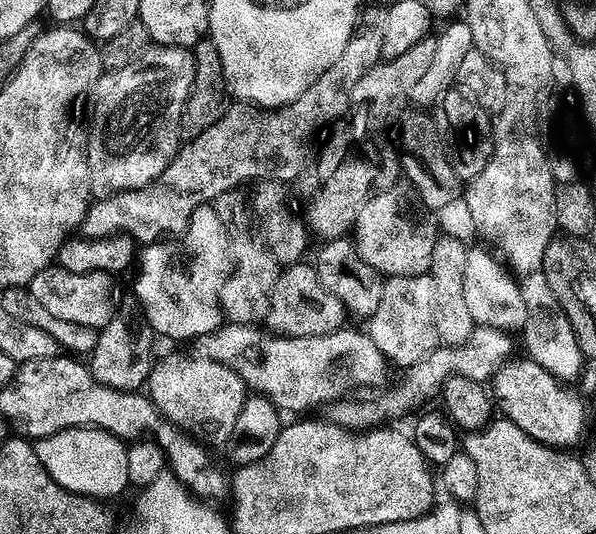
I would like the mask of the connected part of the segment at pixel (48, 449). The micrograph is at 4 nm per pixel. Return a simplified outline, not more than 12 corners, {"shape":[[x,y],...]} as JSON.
{"shape":[[98,427],[34,443],[65,491],[111,501],[125,487],[128,447]]}

